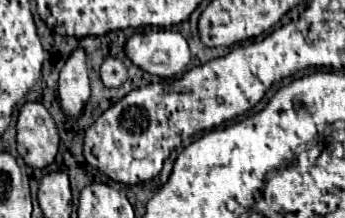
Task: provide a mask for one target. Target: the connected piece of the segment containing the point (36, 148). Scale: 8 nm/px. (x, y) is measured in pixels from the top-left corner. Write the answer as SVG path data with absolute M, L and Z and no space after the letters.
M27 102L17 120L17 152L31 168L45 168L55 162L59 148L57 126L39 102Z

